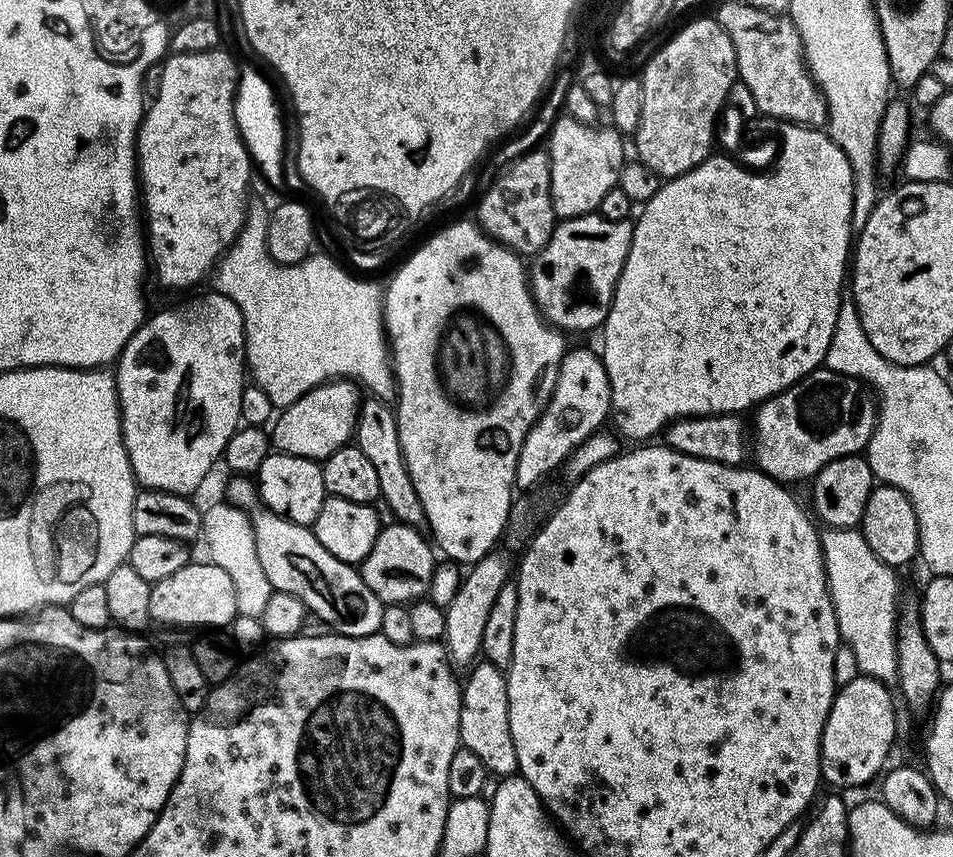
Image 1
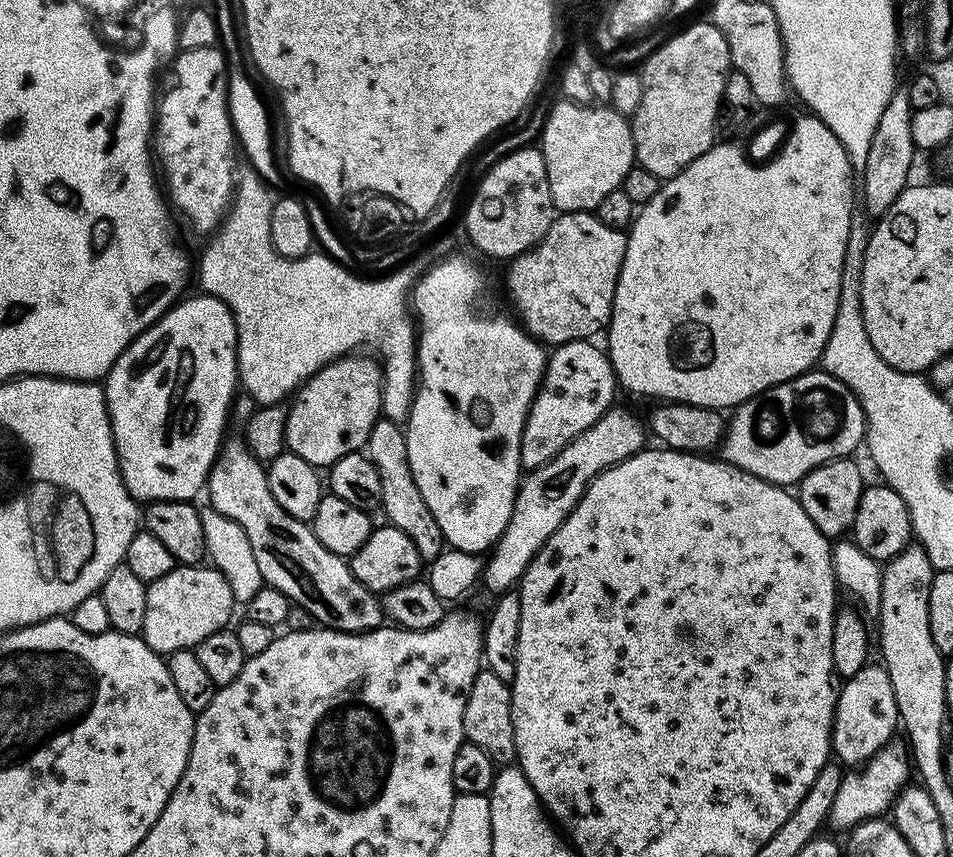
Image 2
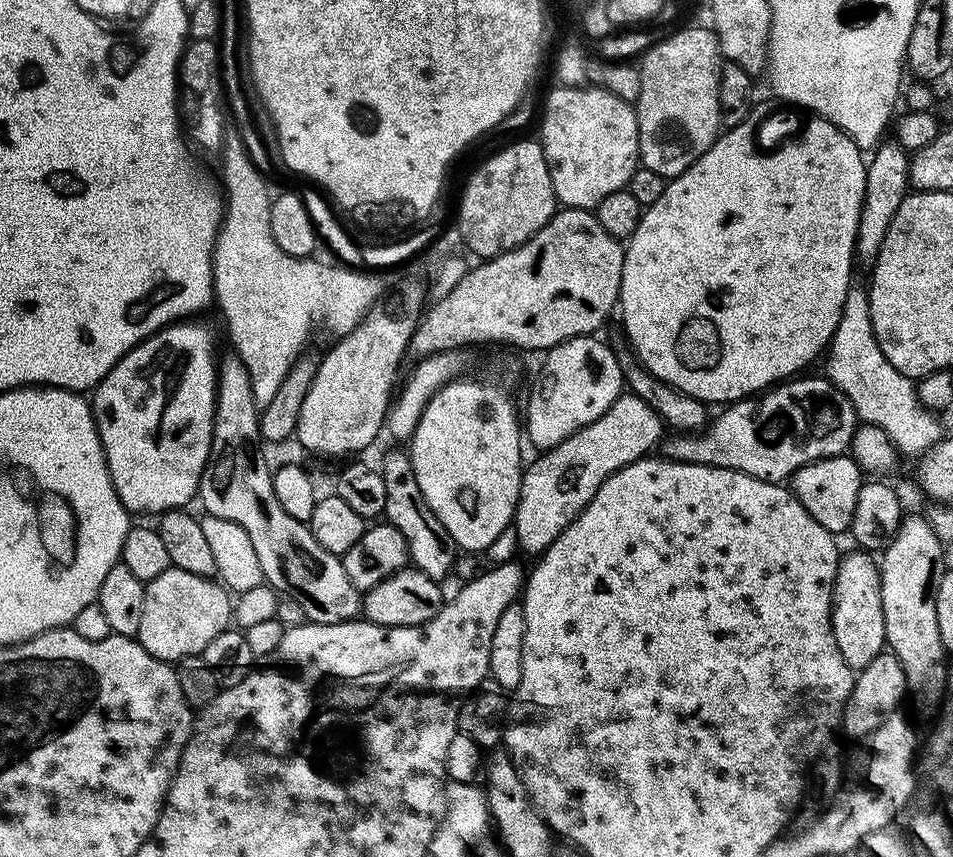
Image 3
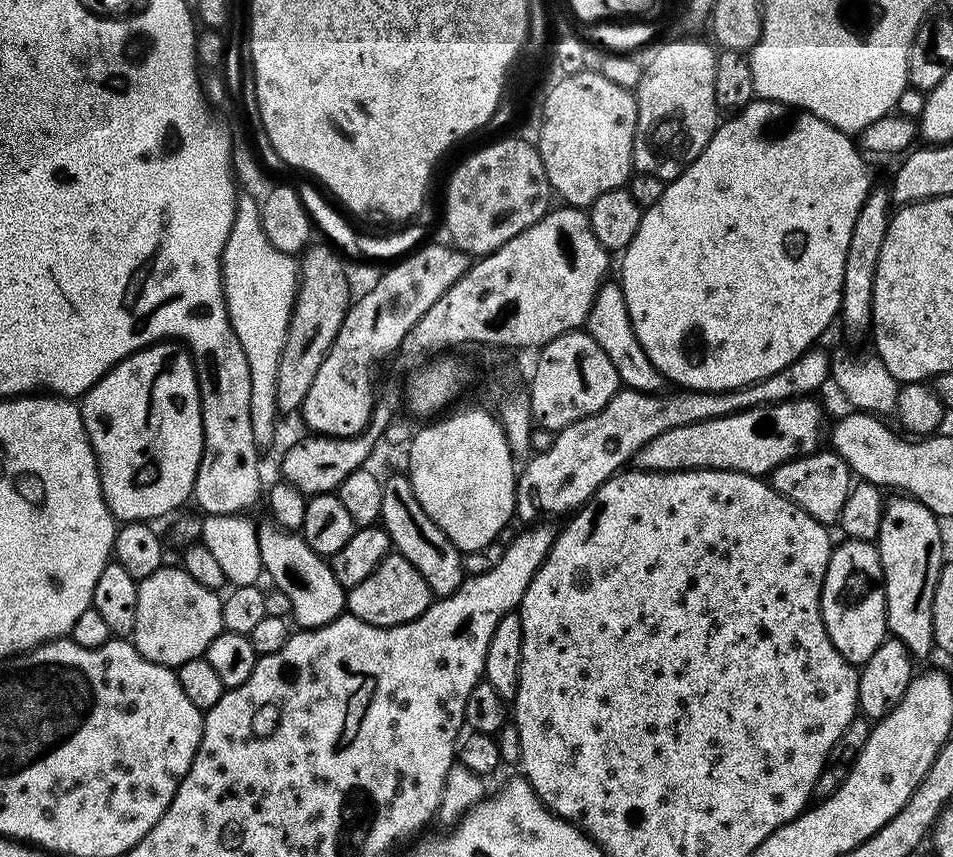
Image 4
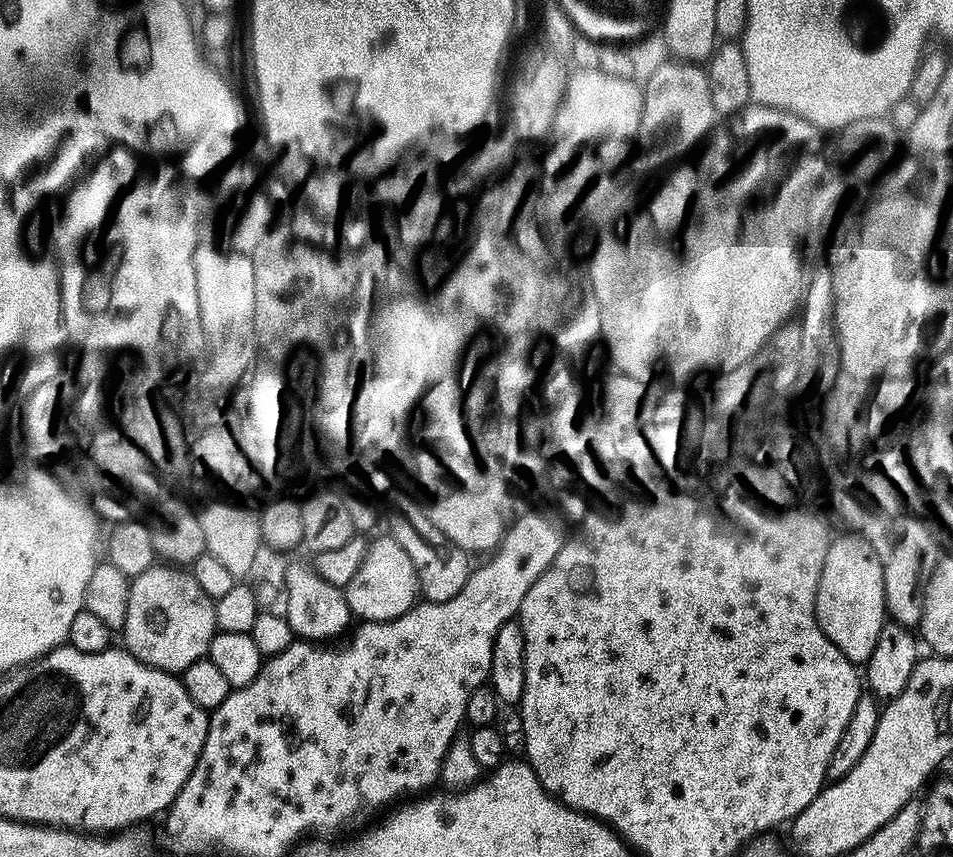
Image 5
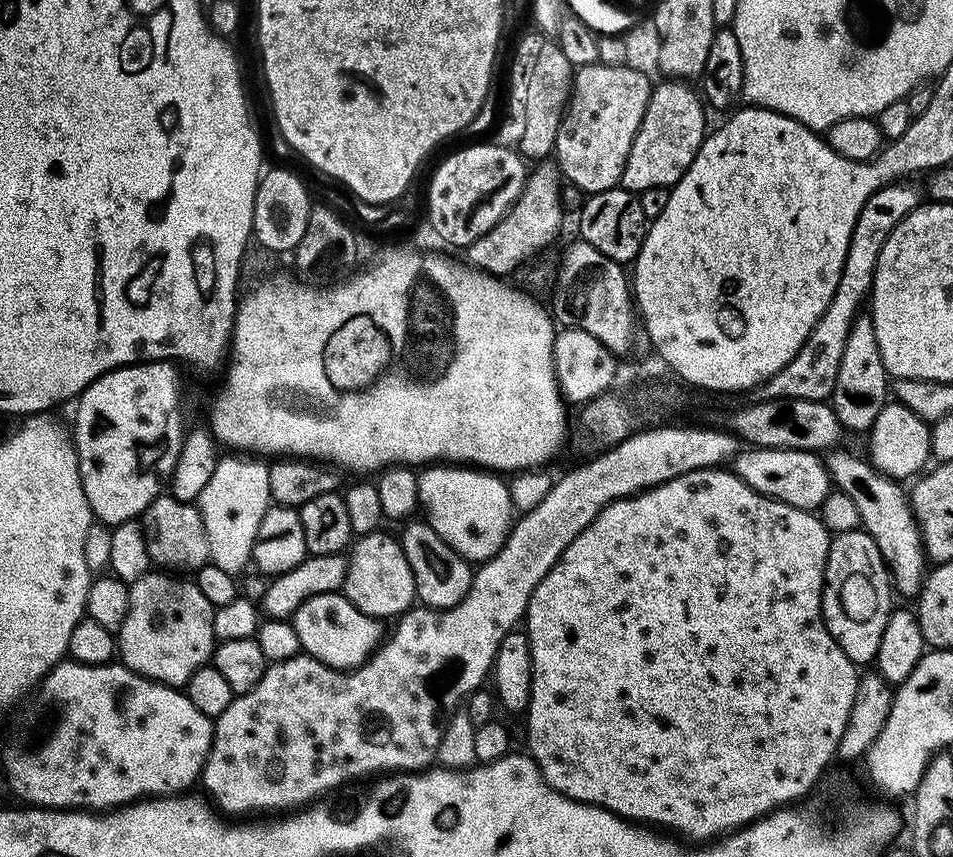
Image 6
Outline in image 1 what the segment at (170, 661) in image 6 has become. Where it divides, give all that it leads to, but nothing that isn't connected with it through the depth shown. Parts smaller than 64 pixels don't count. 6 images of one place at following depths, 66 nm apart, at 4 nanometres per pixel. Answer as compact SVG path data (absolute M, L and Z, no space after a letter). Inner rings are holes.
M190 562L182 566L182 570L174 570L170 578L162 578L158 583L152 585L150 594L150 614L153 621L158 625L165 624L168 628L200 628L196 630L224 630L236 619L236 599L234 598L234 582L226 575L222 566L211 562L196 564Z

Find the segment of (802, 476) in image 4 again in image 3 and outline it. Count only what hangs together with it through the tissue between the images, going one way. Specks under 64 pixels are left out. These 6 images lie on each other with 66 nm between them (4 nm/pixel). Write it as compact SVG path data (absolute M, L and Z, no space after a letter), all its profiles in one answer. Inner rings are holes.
M851 455L831 456L815 460L802 466L790 478L792 495L802 502L802 506L818 522L818 526L833 534L847 533L852 527L854 505L858 502L858 490L862 483L862 469Z

